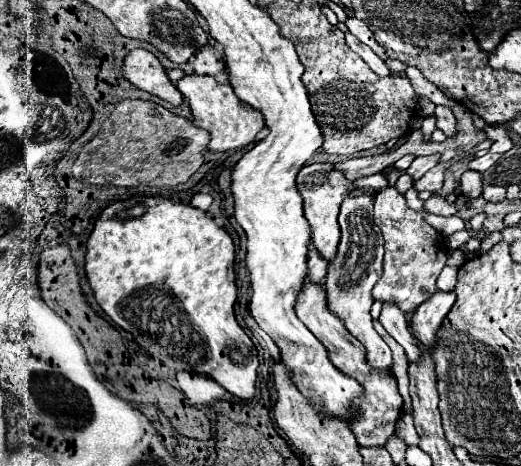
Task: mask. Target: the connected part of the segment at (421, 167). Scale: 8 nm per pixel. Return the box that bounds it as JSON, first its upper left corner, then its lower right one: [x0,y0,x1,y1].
[408,155,440,181]

